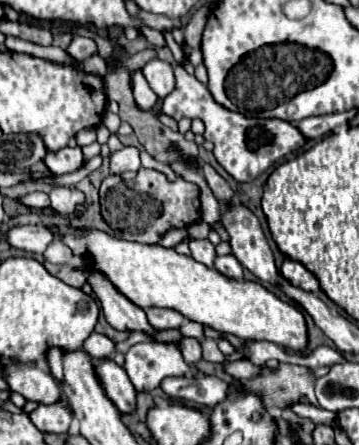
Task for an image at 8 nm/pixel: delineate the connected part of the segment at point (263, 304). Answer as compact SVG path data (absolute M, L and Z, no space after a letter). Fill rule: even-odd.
M51 227L75 255L83 257L91 253L95 269L103 271L109 281L131 299L137 307L169 307L183 313L187 319L207 325L219 333L237 335L243 341L271 341L279 347L303 353L309 343L307 323L303 311L291 301L279 299L257 281L237 281L225 277L217 269L211 269L191 255L179 255L175 249L161 245L145 245L111 237L101 231L75 231L75 235L63 233Z

